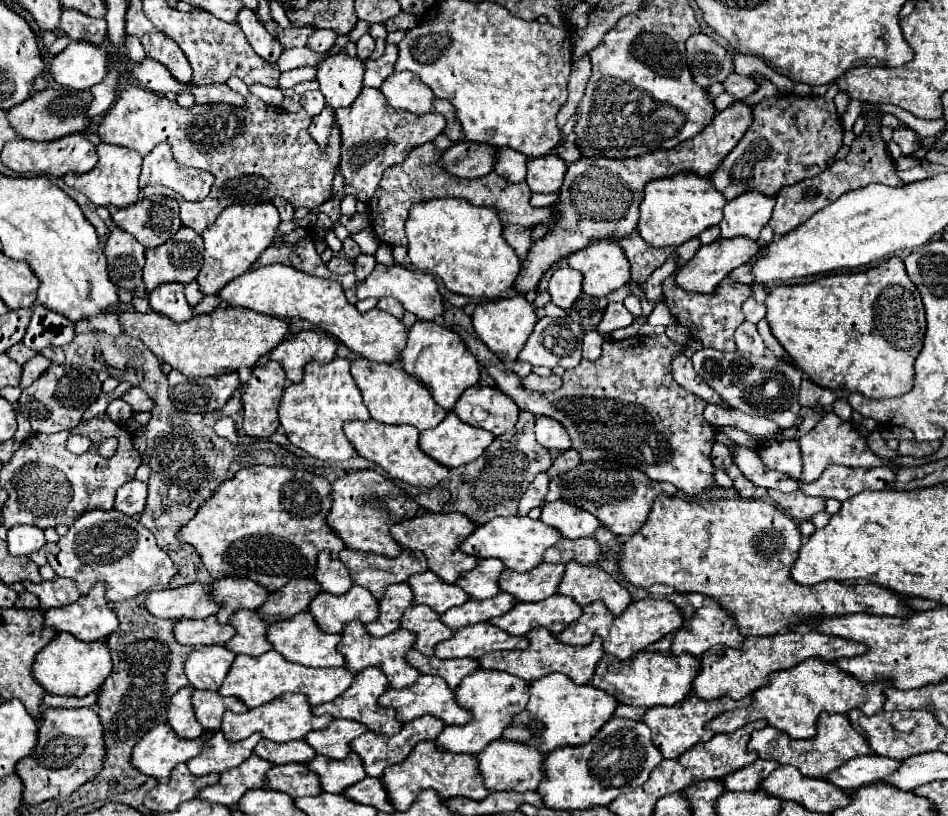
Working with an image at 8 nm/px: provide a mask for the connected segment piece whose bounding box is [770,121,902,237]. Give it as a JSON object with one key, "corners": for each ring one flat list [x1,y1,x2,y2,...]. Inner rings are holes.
{"corners":[[866,121,866,129,862,131,862,135,856,137,856,141,850,145,850,153,842,161,834,161,818,177,798,181,798,185,794,183,794,185,782,187,778,191,776,207,774,207,774,213,770,219,770,227,774,229,776,237,782,237,782,233,796,229,798,225,802,225,802,221,810,219,816,211,834,203,846,191,860,189,860,187,866,187,870,183,884,183,890,187,902,187,902,181,896,175,894,161,890,159,890,155,886,151,886,143,878,135,878,131,880,131,880,125,876,121]]}

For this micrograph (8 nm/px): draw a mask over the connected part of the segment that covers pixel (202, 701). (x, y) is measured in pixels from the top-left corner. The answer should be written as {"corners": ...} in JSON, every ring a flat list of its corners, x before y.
{"corners":[[196,689,192,703,194,703,198,723,210,733,216,733,218,729,222,729,222,715,226,711,236,711,236,713,248,711,248,705,244,705,240,699,224,697,218,691,210,693,210,691,198,691]]}

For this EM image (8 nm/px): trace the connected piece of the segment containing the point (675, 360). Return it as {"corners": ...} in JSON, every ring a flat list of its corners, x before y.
{"corners":[[676,353,676,355,672,357,670,369,672,369,672,377,676,379,678,385,682,385,682,387,688,389,690,393,702,397,706,403,724,405,724,401,718,397,718,393,714,393,702,379,696,377,694,367,692,367,692,361,690,361,684,353]]}

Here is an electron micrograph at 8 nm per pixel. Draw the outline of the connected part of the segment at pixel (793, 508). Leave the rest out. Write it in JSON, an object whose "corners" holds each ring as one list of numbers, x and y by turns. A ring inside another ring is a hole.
{"corners":[[770,489,768,495,794,519,810,519,814,513,826,509,826,499,822,497,808,497,802,491,792,491,792,493,782,493]]}

